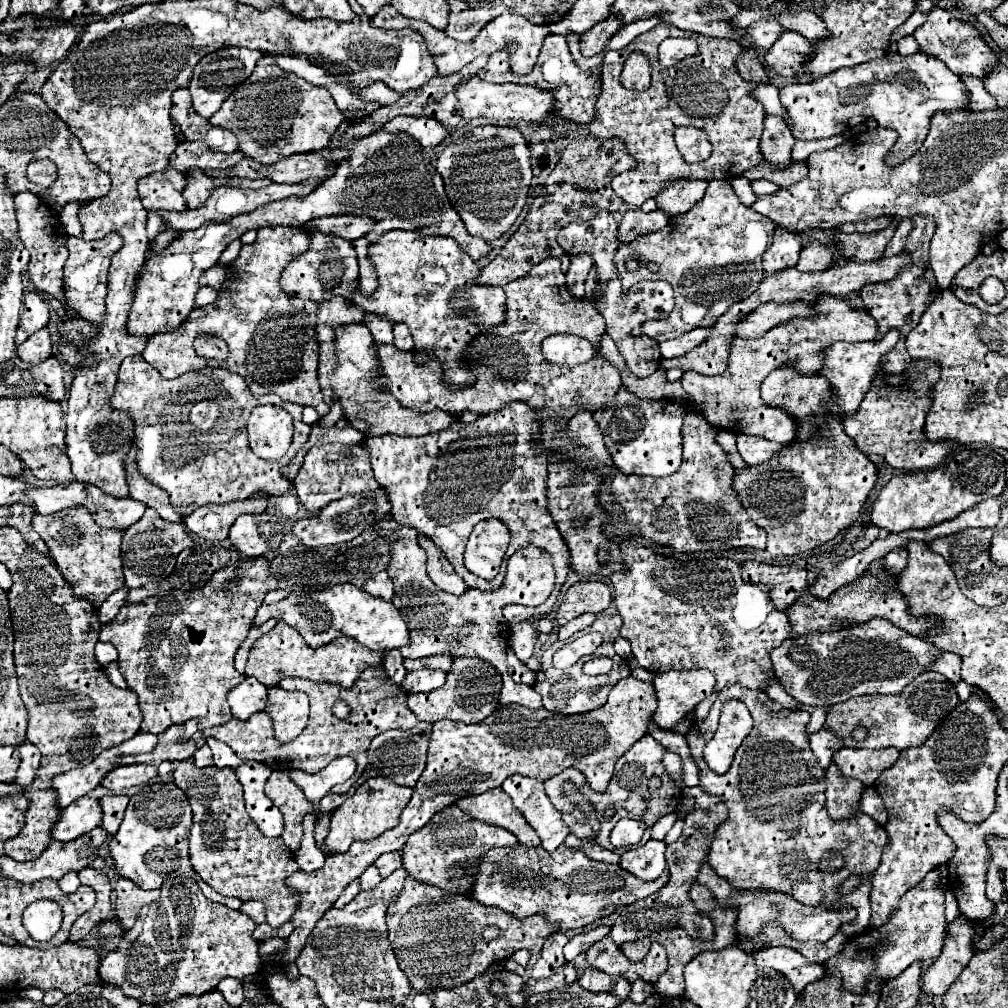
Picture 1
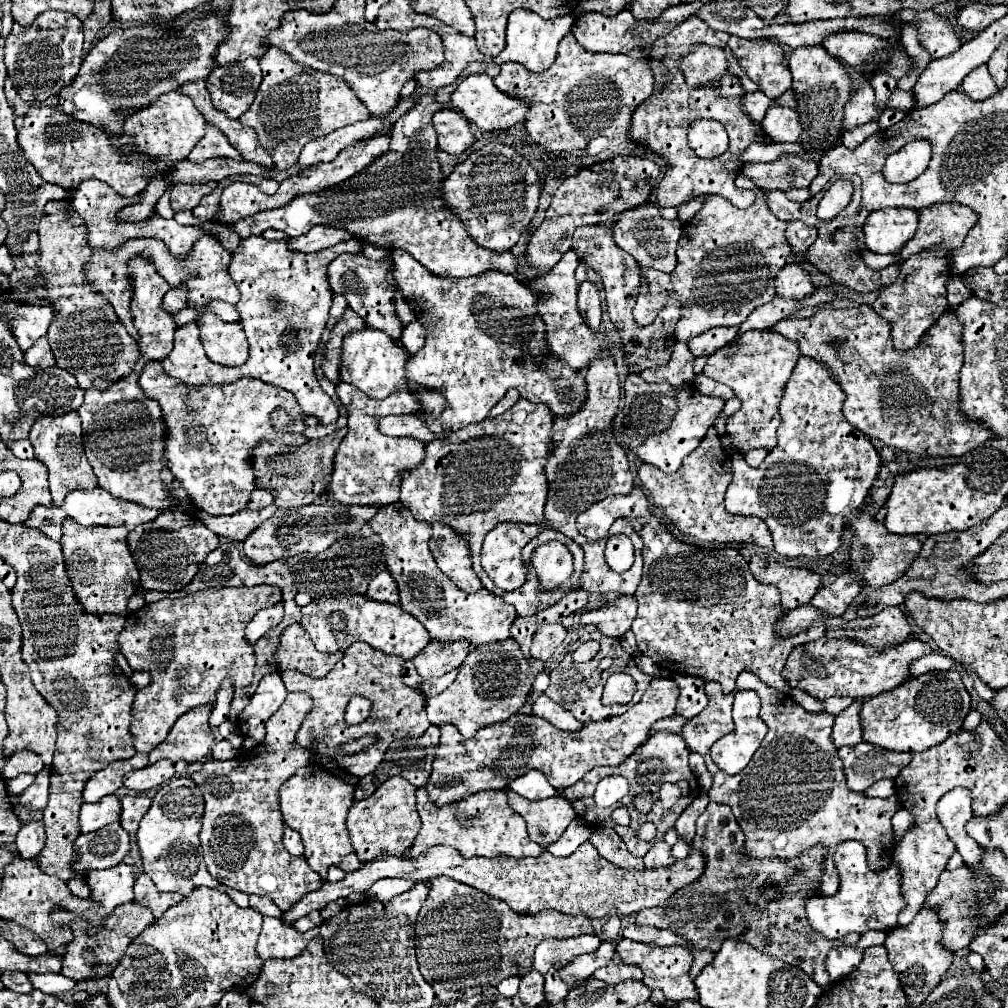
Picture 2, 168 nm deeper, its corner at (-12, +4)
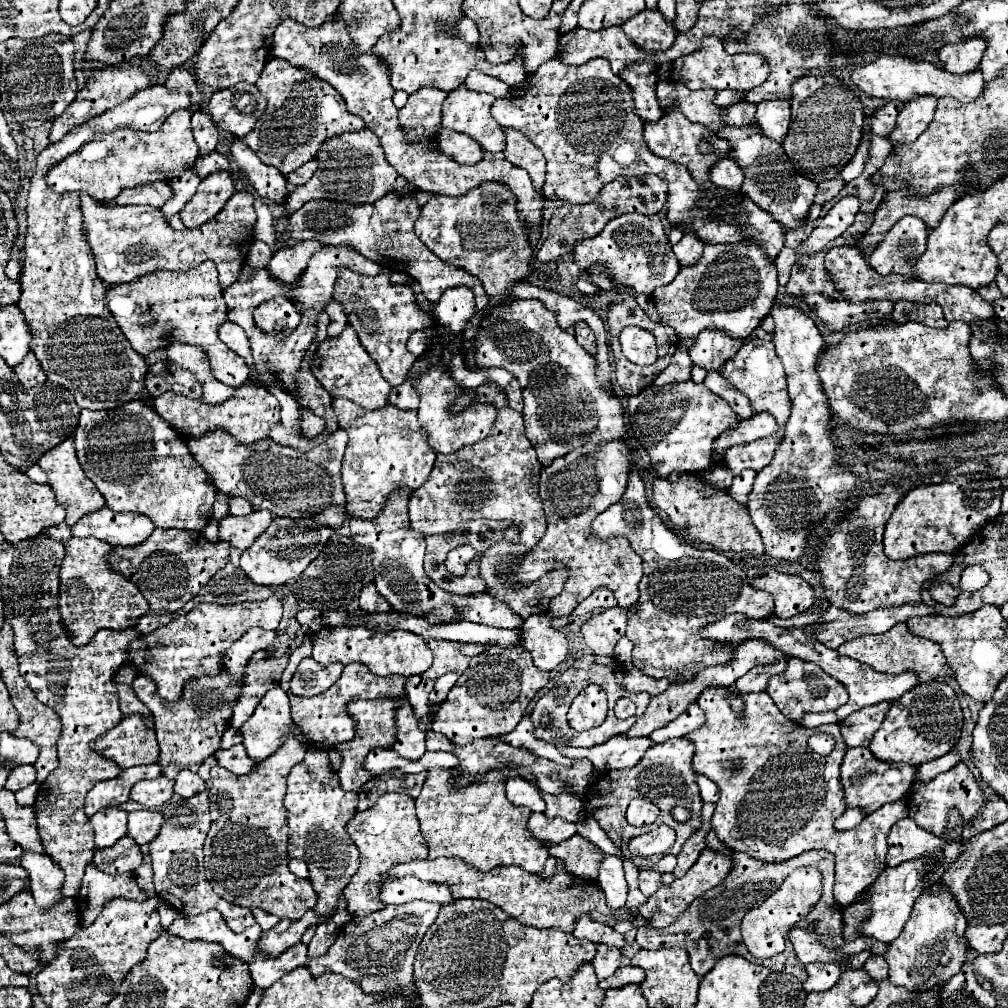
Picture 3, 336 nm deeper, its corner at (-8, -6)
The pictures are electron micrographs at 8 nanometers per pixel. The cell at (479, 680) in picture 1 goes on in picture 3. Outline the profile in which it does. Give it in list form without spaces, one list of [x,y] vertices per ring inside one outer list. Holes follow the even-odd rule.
[[[520,644],[512,648],[490,646],[470,660],[470,666],[434,714],[432,730],[448,736],[456,746],[466,746],[480,738],[504,736],[518,726],[530,700],[548,684],[548,680],[550,672],[538,670],[532,664],[532,656],[528,656]]]

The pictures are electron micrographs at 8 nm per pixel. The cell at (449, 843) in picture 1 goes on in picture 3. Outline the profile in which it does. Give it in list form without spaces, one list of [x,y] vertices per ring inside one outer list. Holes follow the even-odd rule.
[[[446,768],[428,770],[428,778],[416,798],[420,830],[428,844],[428,858],[460,858],[482,872],[498,866],[520,866],[526,872],[538,874],[548,858],[548,848],[536,842],[526,828],[530,810],[508,802],[502,776],[492,772],[464,788],[448,786],[448,778],[450,774]]]

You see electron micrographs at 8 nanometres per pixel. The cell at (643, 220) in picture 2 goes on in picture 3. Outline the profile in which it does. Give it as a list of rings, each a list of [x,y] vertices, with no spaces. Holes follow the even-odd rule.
[[[622,214],[610,220],[604,230],[588,240],[580,240],[574,248],[574,260],[580,270],[592,262],[602,262],[620,284],[628,284],[638,294],[652,294],[654,288],[670,284],[680,270],[680,264],[672,252],[672,244],[660,224],[660,218],[646,216],[638,222],[638,214]]]

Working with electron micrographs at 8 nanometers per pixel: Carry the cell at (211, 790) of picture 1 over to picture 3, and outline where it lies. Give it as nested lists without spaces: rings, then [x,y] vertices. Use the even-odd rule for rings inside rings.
[[[288,732],[282,736],[280,748],[252,770],[252,774],[236,776],[220,766],[212,768],[210,816],[212,826],[204,840],[204,868],[208,882],[226,902],[262,908],[278,918],[298,920],[306,910],[314,908],[316,892],[308,880],[288,870],[288,826],[286,808],[282,804],[286,792],[286,776],[304,760],[306,746]]]

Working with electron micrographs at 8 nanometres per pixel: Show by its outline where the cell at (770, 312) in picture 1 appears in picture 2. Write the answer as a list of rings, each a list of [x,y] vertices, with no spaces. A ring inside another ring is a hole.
[[[858,306],[848,310],[820,310],[808,318],[790,318],[780,320],[772,330],[782,336],[796,340],[804,356],[814,358],[830,370],[830,376],[840,384],[846,394],[842,412],[846,420],[864,432],[868,438],[880,440],[888,446],[894,446],[904,452],[928,454],[928,456],[962,456],[968,450],[978,448],[990,438],[996,438],[992,430],[982,424],[972,422],[960,412],[960,368],[964,364],[962,348],[962,322],[952,310],[940,316],[920,338],[916,348],[898,352],[892,342],[892,324],[880,318],[872,306]]]

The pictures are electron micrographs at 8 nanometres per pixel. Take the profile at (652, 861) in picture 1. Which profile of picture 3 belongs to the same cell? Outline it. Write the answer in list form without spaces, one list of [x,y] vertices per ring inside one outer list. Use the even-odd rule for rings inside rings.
[[[652,868],[640,870],[638,878],[640,878],[640,890],[642,890],[644,896],[654,894],[660,888],[660,884],[662,884],[662,874],[656,872],[656,870],[652,870]]]

